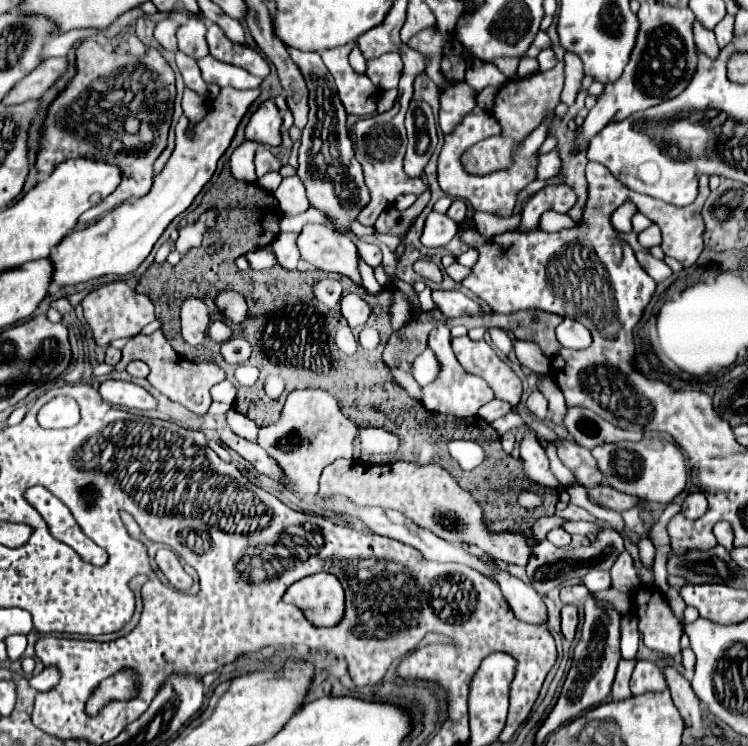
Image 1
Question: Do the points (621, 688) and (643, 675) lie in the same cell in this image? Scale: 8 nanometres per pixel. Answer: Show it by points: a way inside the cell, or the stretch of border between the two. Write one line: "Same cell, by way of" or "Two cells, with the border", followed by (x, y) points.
Two cells, with the border (633, 695), (630, 686), (630, 680), (635, 666), (635, 660)

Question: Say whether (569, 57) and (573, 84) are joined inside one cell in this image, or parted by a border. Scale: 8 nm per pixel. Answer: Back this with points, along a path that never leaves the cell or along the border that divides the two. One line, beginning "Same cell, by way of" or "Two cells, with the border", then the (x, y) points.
Same cell, by way of (571, 71)

